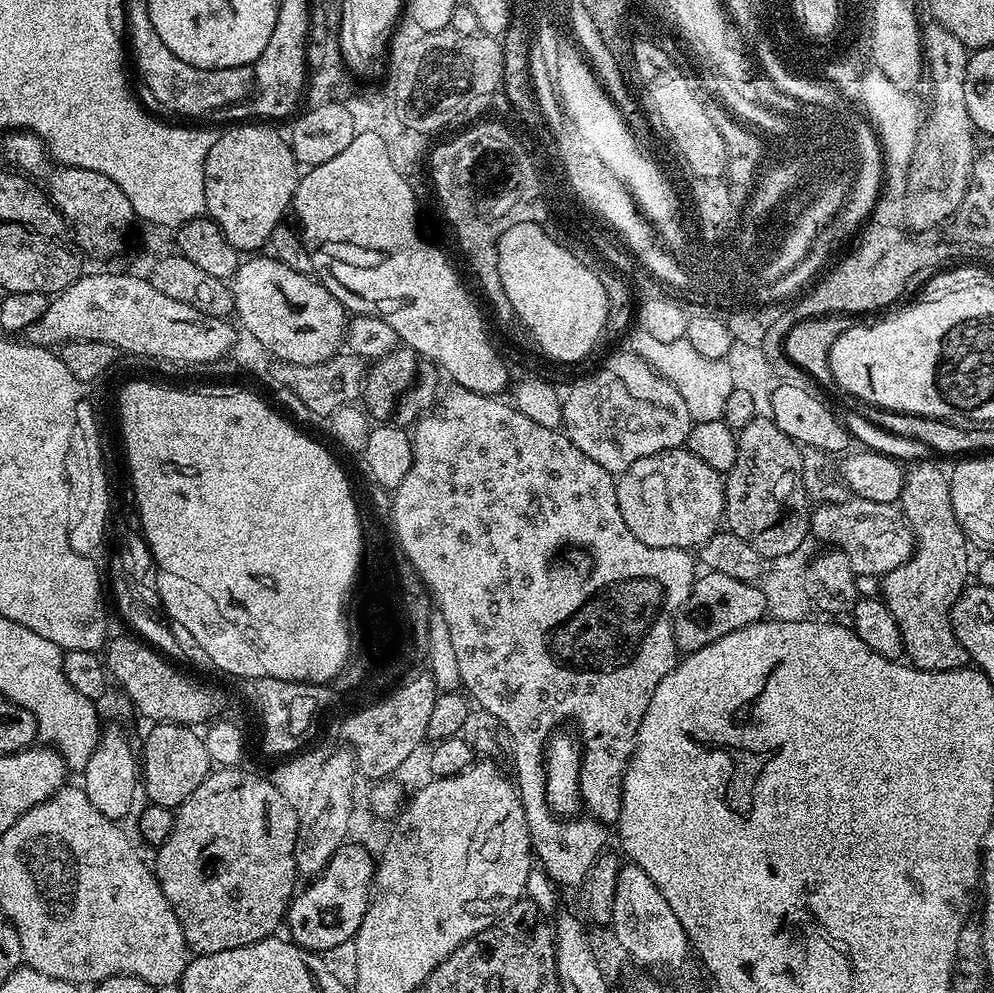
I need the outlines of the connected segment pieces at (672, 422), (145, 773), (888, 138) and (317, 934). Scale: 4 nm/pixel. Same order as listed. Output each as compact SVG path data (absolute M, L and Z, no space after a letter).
M631 350L614 353L597 372L592 372L589 376L584 376L581 380L574 381L573 384L569 386L568 393L565 391L562 397L563 431L574 442L574 446L578 446L578 450L582 450L582 454L586 454L586 458L594 458L594 462L598 462L598 466L602 466L607 472L613 474L625 472L630 466L634 466L634 462L638 462L638 458L650 458L650 454L658 454L662 450L685 447L688 442L688 435L694 423L690 410L686 410L686 402L682 402L682 394L678 394L678 390L674 390L674 386L669 380L659 376L641 356L636 355L636 353Z
M156 722L149 728L152 729L144 740L144 756L142 752L142 792L151 803L175 810L202 786L214 765L210 754L206 754L203 735L195 727Z
M877 68L864 80L864 100L868 104L863 115L872 126L872 131L880 140L880 154L884 158L885 184L891 189L902 187L904 174L909 170L914 155L915 142L918 138L922 121L922 108L905 89L900 88L882 70Z
M345 842L340 845L339 850L332 855L330 862L322 869L319 876L311 881L309 888L301 887L293 895L292 902L286 913L286 928L289 928L291 939L299 944L301 948L309 952L328 954L331 948L340 948L352 942L356 931L362 924L362 918L371 901L373 880L376 876L377 861L360 844Z

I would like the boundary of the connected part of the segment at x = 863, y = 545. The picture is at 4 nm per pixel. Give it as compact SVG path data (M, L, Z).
M859 498L815 505L810 512L810 532L813 537L825 540L825 545L844 552L857 576L874 574L882 578L890 570L905 564L916 547L912 527L896 504Z

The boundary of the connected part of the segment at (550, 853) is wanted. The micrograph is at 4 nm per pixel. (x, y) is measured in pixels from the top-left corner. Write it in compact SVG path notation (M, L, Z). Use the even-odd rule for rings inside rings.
M536 792L536 806L525 806L526 822L529 826L529 837L532 839L532 850L535 859L538 861L539 867L548 873L549 878L556 886L561 889L576 888L585 883L588 879L588 872L591 871L596 859L600 857L600 853L605 851L604 832L605 825L598 820L591 818L561 818L552 811L551 806L547 802L547 792Z

